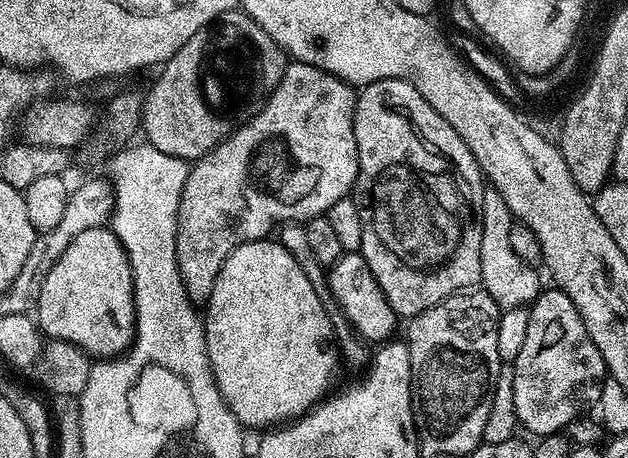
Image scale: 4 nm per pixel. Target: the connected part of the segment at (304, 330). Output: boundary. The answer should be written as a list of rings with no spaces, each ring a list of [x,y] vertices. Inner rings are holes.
[[[275,239],[246,242],[222,262],[203,313],[204,341],[218,390],[241,426],[268,430],[283,425],[311,412],[329,395],[332,367],[338,363],[330,347],[329,313],[293,254]]]

